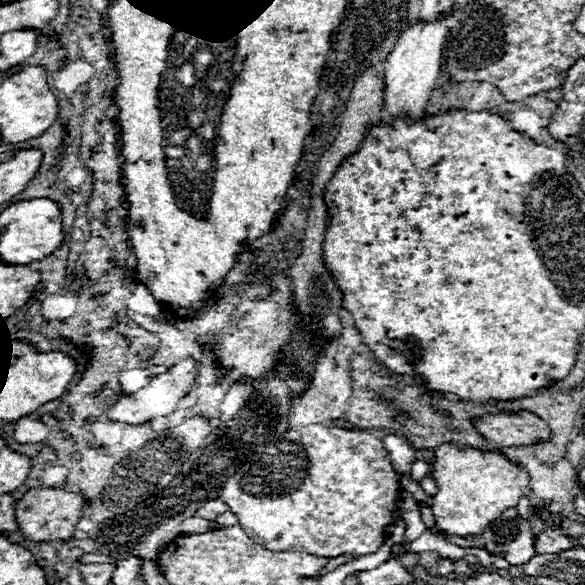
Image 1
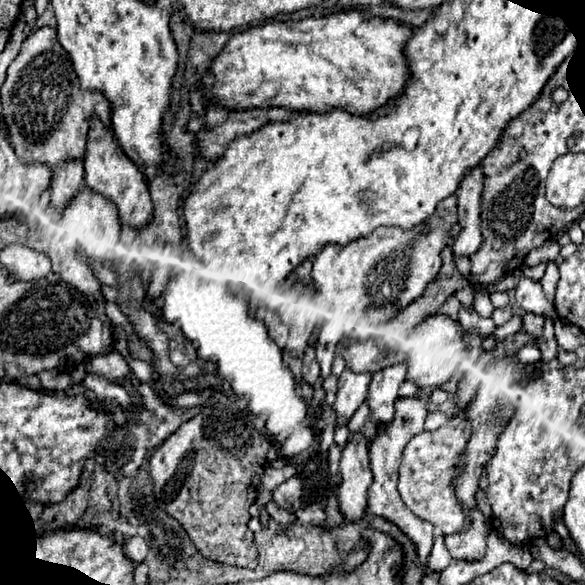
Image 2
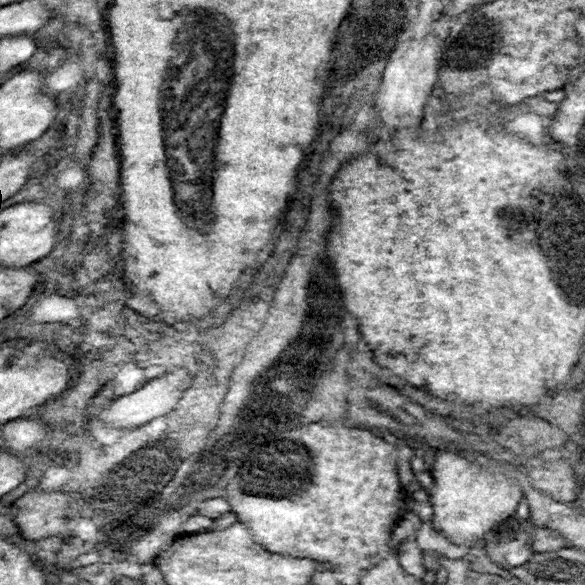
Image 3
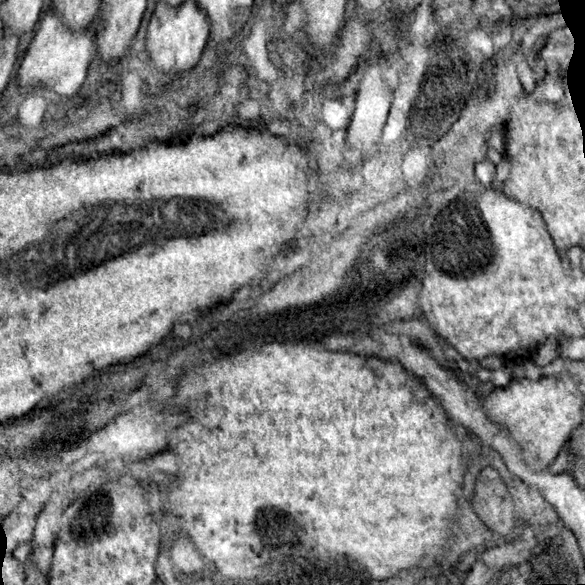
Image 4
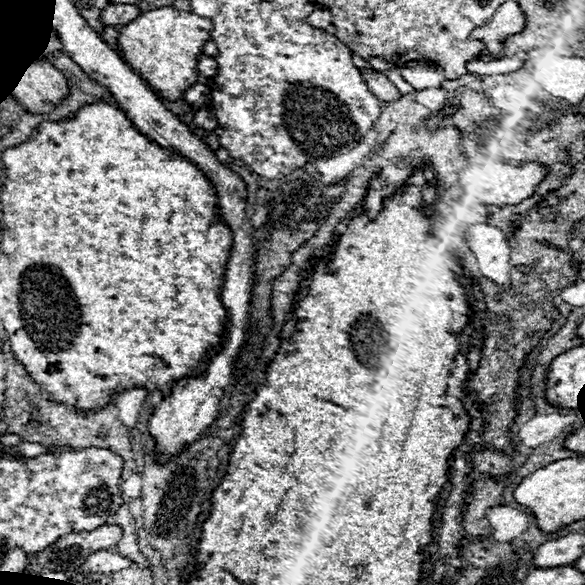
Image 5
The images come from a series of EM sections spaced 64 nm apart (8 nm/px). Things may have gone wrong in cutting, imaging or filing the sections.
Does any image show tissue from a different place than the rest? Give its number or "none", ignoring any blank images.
2

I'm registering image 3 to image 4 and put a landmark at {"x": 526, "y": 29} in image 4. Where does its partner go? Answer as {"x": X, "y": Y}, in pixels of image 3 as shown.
{"x": 88, "y": 580}

